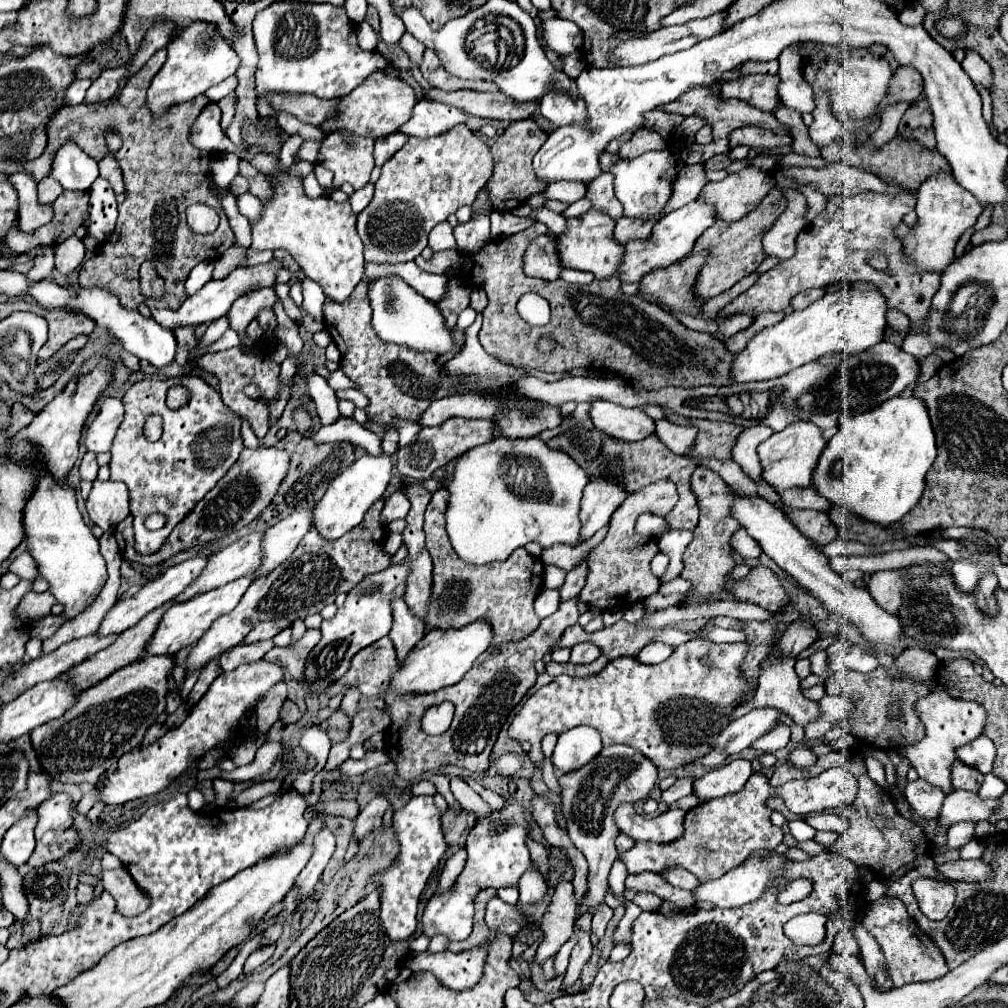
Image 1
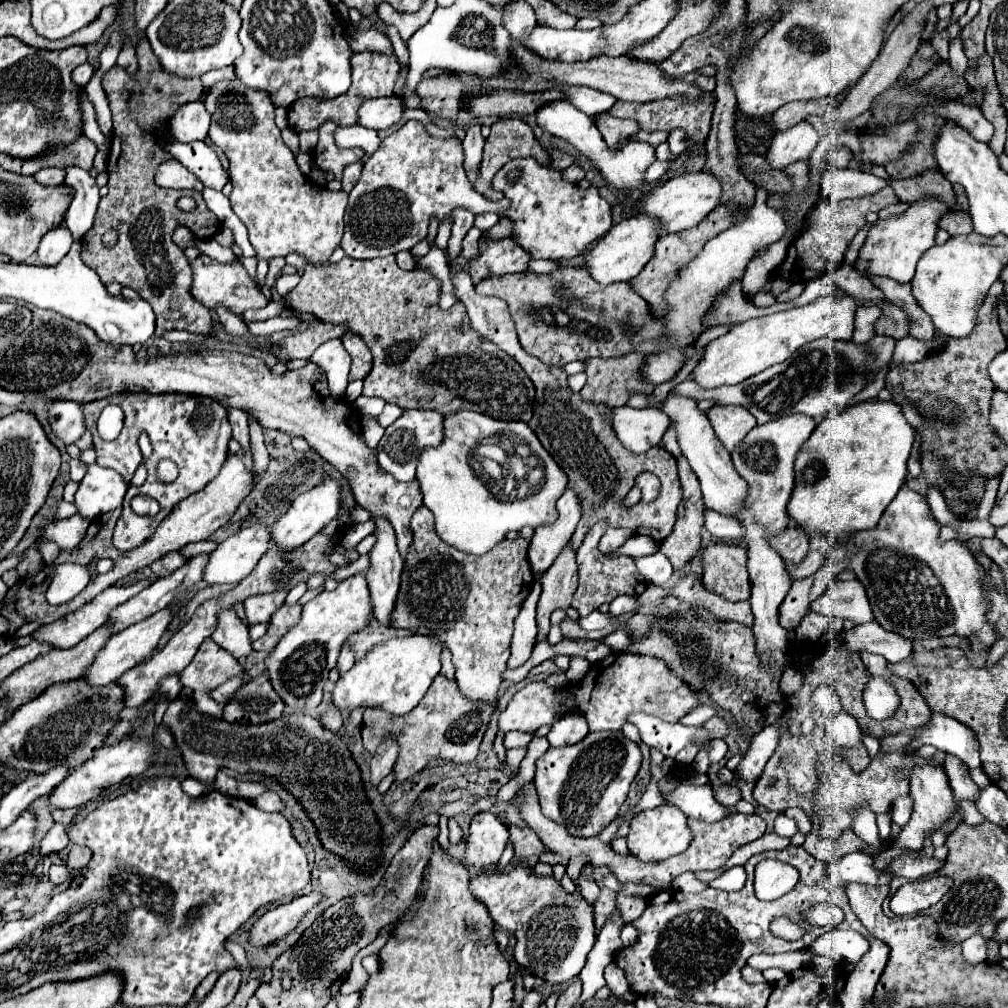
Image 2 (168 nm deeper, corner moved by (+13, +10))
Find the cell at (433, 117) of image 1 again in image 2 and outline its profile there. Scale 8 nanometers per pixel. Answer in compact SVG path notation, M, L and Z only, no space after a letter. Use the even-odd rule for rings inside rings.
M376 98L370 102L362 102L356 124L372 130L386 130L402 118L402 112L404 102L400 98Z

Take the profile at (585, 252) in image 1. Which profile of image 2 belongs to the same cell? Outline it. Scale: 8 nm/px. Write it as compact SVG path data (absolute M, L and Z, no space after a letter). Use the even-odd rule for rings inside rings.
M532 156L510 160L498 170L492 186L510 200L506 214L502 214L502 218L510 218L514 226L510 238L514 238L532 258L562 260L580 256L612 228L612 208L600 198L594 186L582 190L578 184L566 182L560 170L554 170L550 164L538 164ZM516 168L522 168L522 176L518 182L510 184L506 176Z

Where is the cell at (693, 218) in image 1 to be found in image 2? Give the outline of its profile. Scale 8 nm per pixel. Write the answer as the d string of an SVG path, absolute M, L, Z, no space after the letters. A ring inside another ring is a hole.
M632 216L622 220L620 224L612 226L586 254L584 264L590 270L590 276L600 284L614 284L614 282L630 282L654 256L654 242L660 238L660 224L654 218L646 216Z

